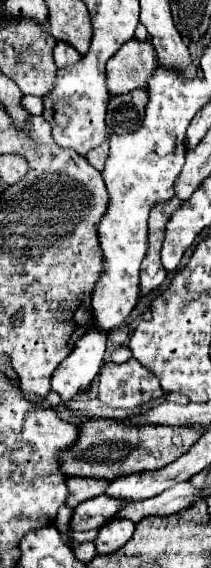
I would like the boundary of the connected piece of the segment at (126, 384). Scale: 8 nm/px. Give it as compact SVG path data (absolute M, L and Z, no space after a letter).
M135 358L125 364L103 364L99 372L99 400L111 408L137 408L163 396L159 380Z

